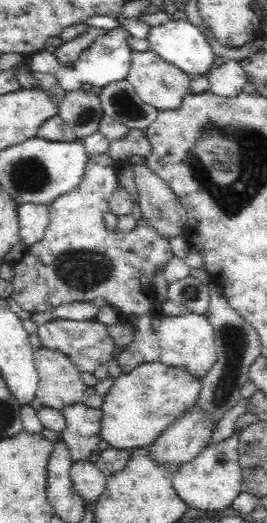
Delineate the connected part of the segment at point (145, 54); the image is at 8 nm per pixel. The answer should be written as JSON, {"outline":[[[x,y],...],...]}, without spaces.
{"outline":[[[149,49],[147,51],[135,51],[131,55],[131,65],[126,75],[126,80],[135,88],[139,97],[156,110],[179,109],[182,99],[190,93],[190,77],[183,73],[178,67],[171,66],[159,57],[157,52]]]}

